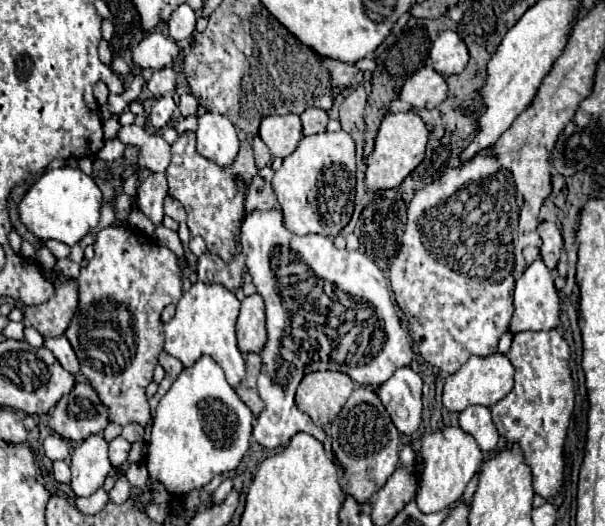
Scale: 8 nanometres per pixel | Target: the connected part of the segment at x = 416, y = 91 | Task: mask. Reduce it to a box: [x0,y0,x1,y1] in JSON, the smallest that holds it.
[400,66,448,110]

